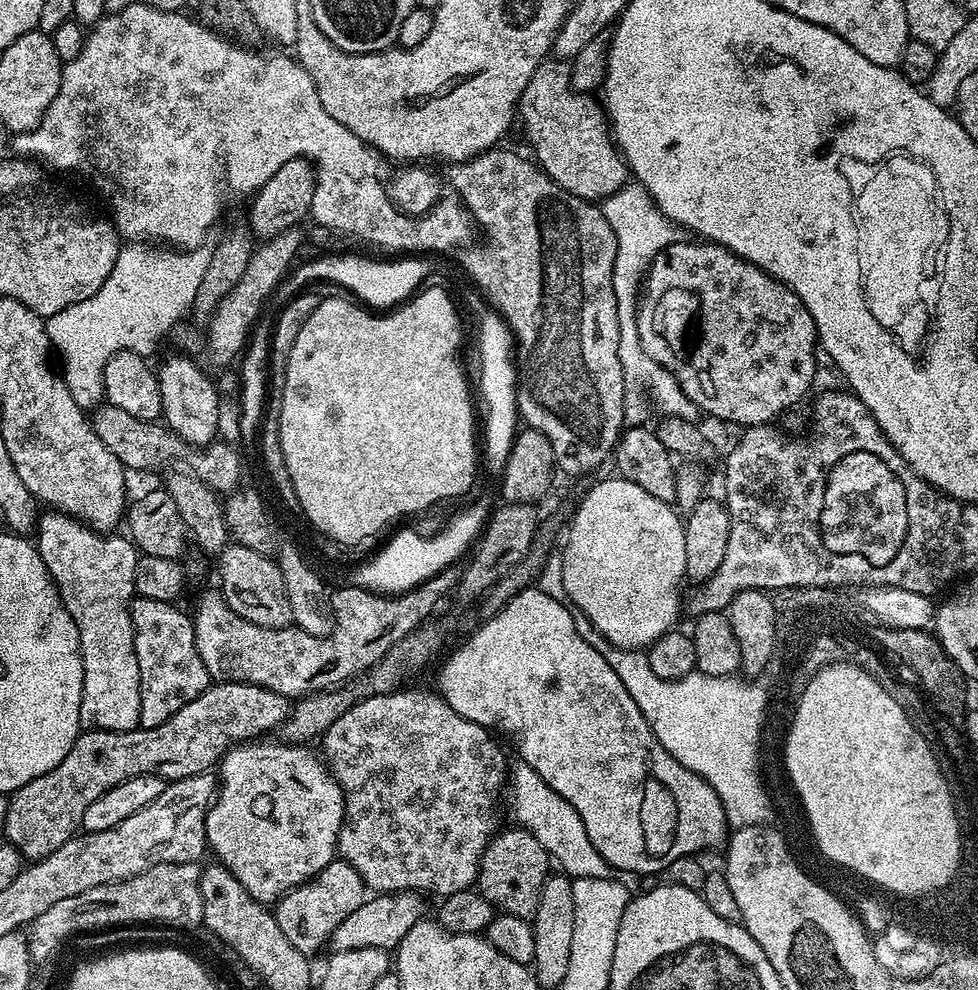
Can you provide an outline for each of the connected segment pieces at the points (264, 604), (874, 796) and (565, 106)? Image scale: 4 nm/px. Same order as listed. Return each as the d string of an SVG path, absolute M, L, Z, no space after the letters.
M229 542L218 553L220 559L219 591L224 601L246 622L254 622L267 628L286 628L292 624L292 611L286 598L286 586L282 582L282 570L279 563L270 556L258 554L246 546Z
M857 664L833 666L828 672L819 672L814 682L810 682L808 696L803 696L800 704L800 716L796 716L792 731L792 745L786 746L786 758L782 764L792 764L792 773L787 775L795 795L808 800L808 810L804 813L811 839L816 839L819 855L836 856L843 864L852 864L852 868L860 872L868 872L872 880L880 880L880 885L896 888L896 892L924 892L924 888L933 888L935 884L944 884L948 876L952 876L952 868L956 868L956 820L952 820L952 808L948 808L948 792L944 792L944 784L940 784L940 776L936 776L936 764L932 764L932 756L928 756L928 748L924 748L924 740L908 728L908 720L868 680L865 671Z
M545 58L534 70L526 90L522 90L518 105L518 120L524 123L524 136L532 147L535 163L559 188L579 200L603 202L607 196L629 183L630 173L620 149L616 147L608 127L608 117L601 101L595 95L575 92L570 82L571 63L564 58Z

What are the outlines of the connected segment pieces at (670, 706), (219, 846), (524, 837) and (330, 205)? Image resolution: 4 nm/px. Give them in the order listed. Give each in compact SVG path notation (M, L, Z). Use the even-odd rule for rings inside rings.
M573 611L574 630L593 644L614 666L614 674L622 678L622 686L630 698L638 702L638 710L646 718L650 730L666 746L666 750L686 770L694 770L718 794L724 813L733 829L767 825L773 819L773 797L765 782L756 779L753 749L756 749L757 725L760 722L763 697L756 688L740 684L734 676L711 676L694 671L677 680L663 680L650 670L643 651L613 648L594 630L584 614Z
M260 738L255 742L245 742L235 745L228 749L220 758L218 765L218 787L216 795L211 804L208 806L206 814L206 838L208 839L208 848L213 852L215 859L219 863L226 866L226 870L230 870L230 874L234 874L234 878L238 878L238 882L242 882L242 886L246 890L246 894L250 894L250 898L254 898L258 903L265 906L275 905L277 900L281 900L291 888L297 888L300 884L312 879L322 871L327 864L334 859L338 852L340 842L340 827L344 825L344 817L346 815L346 801L344 792L340 789L340 783L328 771L327 764L324 763L319 751L311 752L311 747L304 744L290 744L281 742L276 738Z
M512 826L509 832L497 831L480 860L478 891L501 913L510 916L535 917L542 886L550 875L547 850L525 828Z
M351 132L349 136L320 136L320 150L310 154L310 162L316 170L316 185L310 213L315 223L330 226L330 230L342 230L346 234L354 234L365 245L377 244L380 248L389 248L392 251L389 253L392 254L416 254L421 251L422 244L412 244L414 226L420 225L405 220L392 203L385 181L380 181L381 157L354 133Z

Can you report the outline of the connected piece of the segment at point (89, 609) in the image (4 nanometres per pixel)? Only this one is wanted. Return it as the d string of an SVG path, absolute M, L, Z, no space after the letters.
M48 510L36 525L34 543L60 591L60 603L78 626L84 667L81 725L88 730L129 732L140 727L140 675L132 629L138 549L127 535L116 535L120 534L95 532L65 512Z

